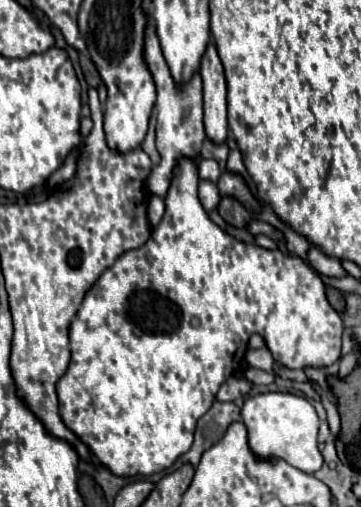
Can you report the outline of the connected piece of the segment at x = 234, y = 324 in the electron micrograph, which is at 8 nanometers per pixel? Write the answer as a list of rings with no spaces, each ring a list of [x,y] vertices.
[[[200,155],[178,159],[178,163],[172,171],[170,189],[164,197],[166,213],[164,213],[160,225],[152,231],[152,235],[144,247],[126,251],[108,271],[104,271],[100,275],[100,279],[94,283],[94,287],[86,293],[76,317],[70,323],[72,359],[70,359],[68,371],[62,375],[62,379],[56,385],[58,399],[60,399],[60,415],[62,415],[64,425],[82,443],[86,443],[90,447],[90,451],[100,459],[100,463],[106,465],[114,475],[120,475],[120,477],[160,473],[160,471],[168,469],[182,453],[186,453],[190,449],[196,421],[210,409],[220,385],[240,369],[244,351],[246,351],[246,345],[248,345],[248,339],[252,333],[262,335],[270,353],[274,355],[274,361],[278,361],[290,369],[332,365],[340,357],[342,319],[330,307],[326,293],[322,293],[322,279],[310,269],[310,265],[304,259],[284,253],[280,249],[268,251],[258,245],[246,245],[246,243],[234,239],[232,235],[226,235],[216,223],[212,223],[206,209],[202,207],[202,203],[198,199],[198,163],[200,163],[200,159],[202,159]]]

